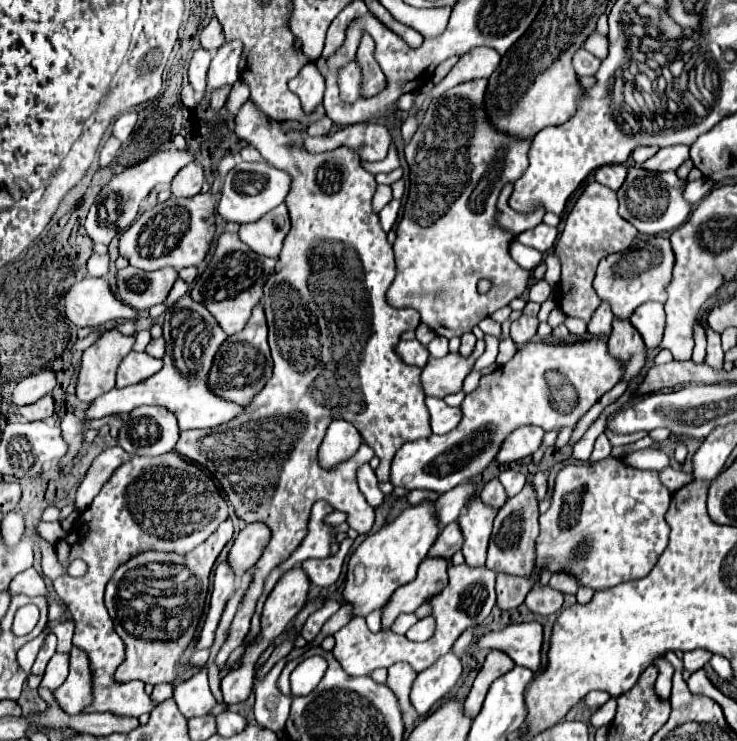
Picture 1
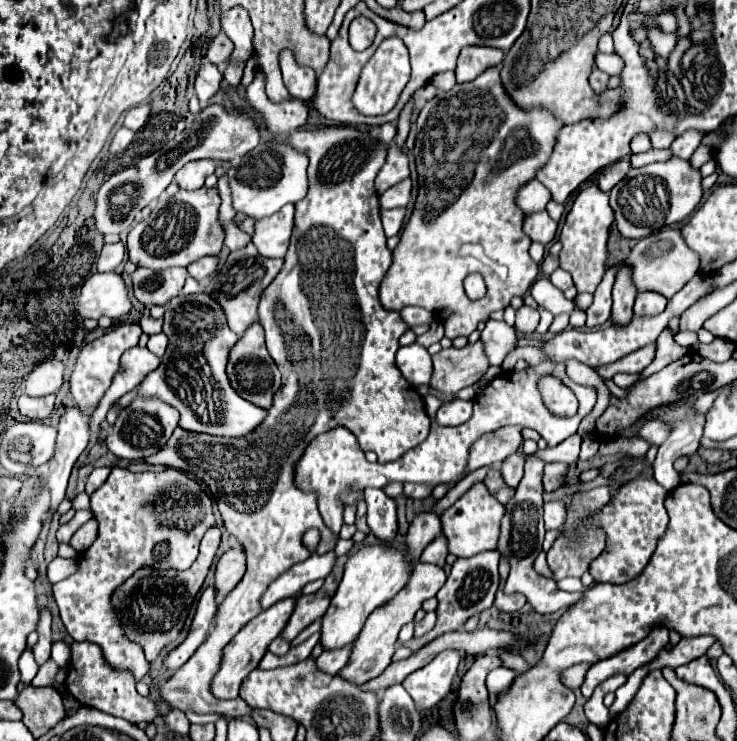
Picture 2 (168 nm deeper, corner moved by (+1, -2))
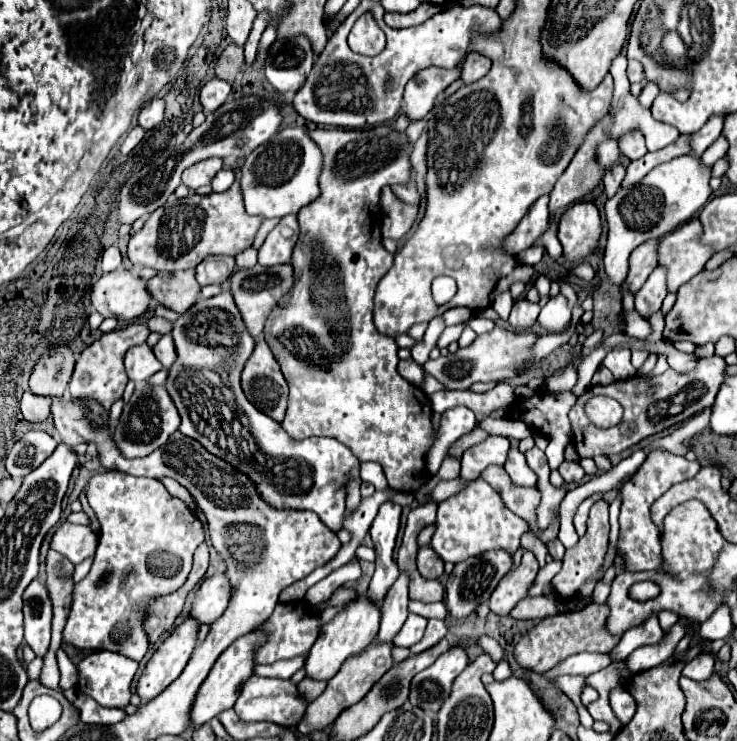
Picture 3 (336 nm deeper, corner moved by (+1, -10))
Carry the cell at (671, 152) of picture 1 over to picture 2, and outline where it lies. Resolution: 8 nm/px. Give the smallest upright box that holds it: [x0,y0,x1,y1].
[671,131,701,159]

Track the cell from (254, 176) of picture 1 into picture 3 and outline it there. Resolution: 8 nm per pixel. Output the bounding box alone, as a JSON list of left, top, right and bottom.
[241,127,323,219]

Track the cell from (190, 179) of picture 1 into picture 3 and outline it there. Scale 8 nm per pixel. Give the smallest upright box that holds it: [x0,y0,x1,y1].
[183,157,223,189]

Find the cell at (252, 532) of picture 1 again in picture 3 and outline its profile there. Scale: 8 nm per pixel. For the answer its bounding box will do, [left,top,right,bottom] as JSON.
[191,573,231,625]

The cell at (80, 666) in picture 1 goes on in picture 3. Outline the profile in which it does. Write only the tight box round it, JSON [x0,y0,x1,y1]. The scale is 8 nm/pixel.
[77,651,137,707]

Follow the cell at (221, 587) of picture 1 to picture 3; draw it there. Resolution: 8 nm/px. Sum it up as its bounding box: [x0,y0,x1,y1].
[135,617,199,703]

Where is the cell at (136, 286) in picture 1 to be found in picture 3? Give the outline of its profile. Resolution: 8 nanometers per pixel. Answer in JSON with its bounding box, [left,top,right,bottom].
[147,269,201,313]

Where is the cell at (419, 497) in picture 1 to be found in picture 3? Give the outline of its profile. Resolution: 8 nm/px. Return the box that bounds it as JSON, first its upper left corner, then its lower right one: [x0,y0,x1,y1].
[461,435,509,481]

